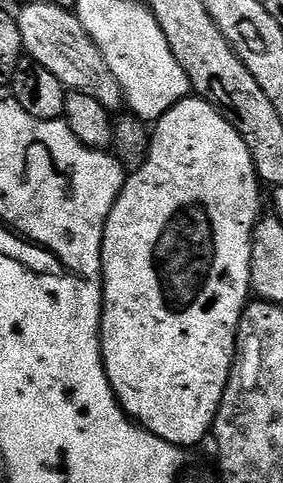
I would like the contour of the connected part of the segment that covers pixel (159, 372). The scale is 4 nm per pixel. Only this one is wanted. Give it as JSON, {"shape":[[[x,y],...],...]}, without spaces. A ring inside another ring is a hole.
{"shape":[[[189,95],[182,99],[160,117],[149,133],[146,158],[138,168],[127,175],[122,186],[122,193],[116,198],[112,210],[106,219],[102,235],[102,361],[108,374],[118,405],[126,411],[131,420],[152,434],[164,438],[164,442],[174,444],[183,450],[189,450],[193,444],[211,435],[214,415],[226,392],[226,383],[230,380],[230,369],[234,367],[234,353],[238,347],[238,327],[242,321],[242,312],[252,296],[250,287],[250,245],[254,234],[254,225],[258,223],[262,212],[263,185],[258,179],[258,172],[252,162],[244,138],[200,96]]]}

